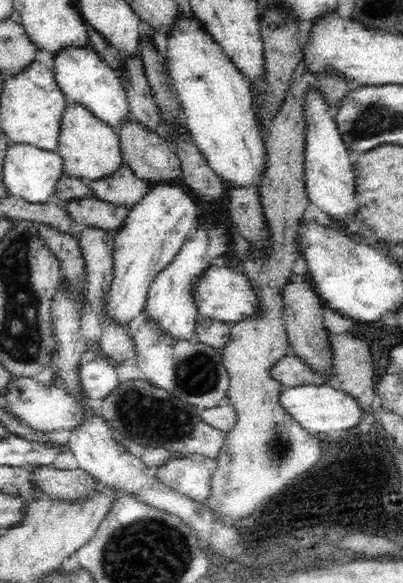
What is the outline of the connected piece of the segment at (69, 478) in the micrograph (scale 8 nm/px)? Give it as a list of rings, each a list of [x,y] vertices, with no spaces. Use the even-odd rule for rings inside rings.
[[[51,465],[35,466],[31,480],[46,497],[62,498],[67,501],[91,497],[99,486],[96,479],[81,468],[63,470]]]

